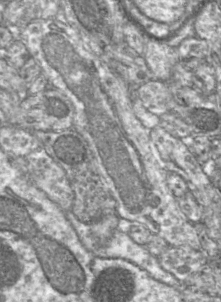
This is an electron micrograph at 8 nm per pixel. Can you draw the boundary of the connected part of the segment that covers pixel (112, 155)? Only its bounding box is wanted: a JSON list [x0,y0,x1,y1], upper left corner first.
[19,18,201,250]

